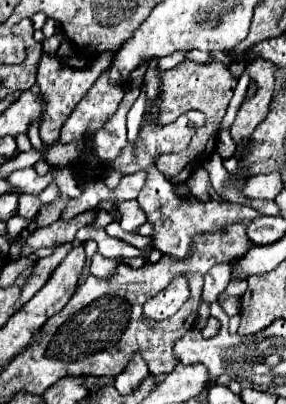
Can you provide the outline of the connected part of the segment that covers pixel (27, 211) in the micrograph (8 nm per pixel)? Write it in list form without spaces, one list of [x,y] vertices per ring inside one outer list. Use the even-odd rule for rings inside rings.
[[[20,194],[20,200],[18,200],[18,214],[20,214],[20,216],[24,216],[24,218],[34,218],[40,208],[42,208],[42,202],[40,202],[38,196]]]

